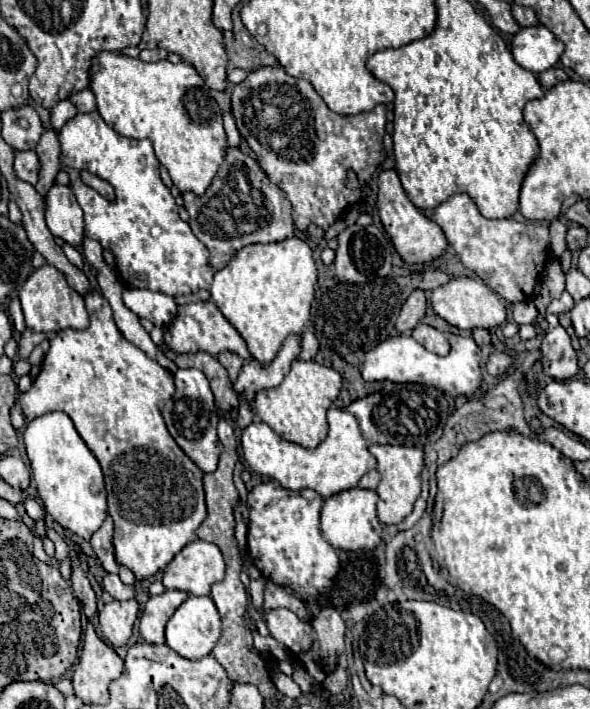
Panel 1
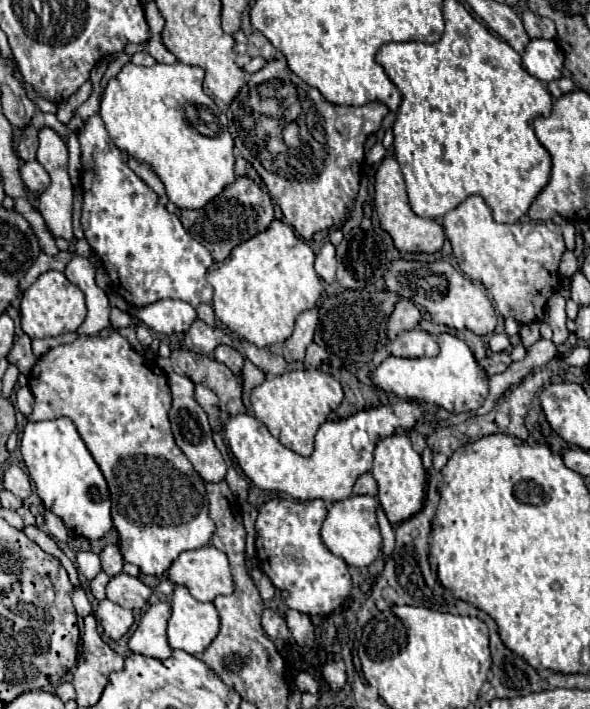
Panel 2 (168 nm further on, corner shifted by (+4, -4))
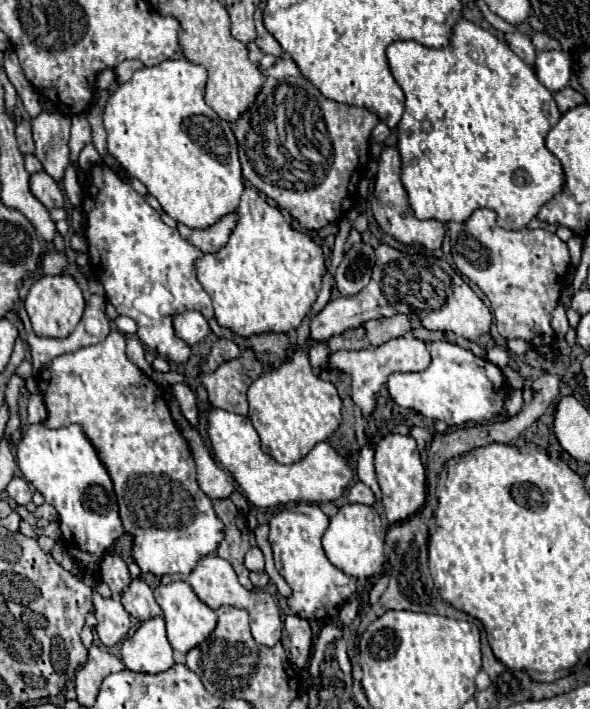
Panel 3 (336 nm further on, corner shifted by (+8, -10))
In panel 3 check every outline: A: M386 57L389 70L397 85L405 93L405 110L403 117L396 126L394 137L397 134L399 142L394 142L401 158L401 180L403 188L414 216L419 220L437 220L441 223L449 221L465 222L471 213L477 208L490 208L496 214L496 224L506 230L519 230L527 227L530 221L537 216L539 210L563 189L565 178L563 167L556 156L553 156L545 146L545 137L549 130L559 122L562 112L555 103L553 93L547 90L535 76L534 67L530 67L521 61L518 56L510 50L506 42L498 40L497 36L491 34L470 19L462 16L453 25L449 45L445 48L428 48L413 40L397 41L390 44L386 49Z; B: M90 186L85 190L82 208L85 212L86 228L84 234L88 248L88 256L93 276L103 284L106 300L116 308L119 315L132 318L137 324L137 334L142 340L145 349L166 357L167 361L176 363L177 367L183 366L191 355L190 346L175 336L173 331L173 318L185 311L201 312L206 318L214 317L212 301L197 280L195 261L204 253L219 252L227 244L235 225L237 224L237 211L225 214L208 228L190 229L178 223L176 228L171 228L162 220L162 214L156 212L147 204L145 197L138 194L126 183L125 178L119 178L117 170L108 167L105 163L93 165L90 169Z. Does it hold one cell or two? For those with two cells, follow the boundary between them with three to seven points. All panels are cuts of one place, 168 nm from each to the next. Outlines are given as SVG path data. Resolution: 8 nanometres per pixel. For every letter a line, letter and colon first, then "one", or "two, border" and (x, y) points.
A: one
B: two, border (175, 229), (185, 239), (204, 252)

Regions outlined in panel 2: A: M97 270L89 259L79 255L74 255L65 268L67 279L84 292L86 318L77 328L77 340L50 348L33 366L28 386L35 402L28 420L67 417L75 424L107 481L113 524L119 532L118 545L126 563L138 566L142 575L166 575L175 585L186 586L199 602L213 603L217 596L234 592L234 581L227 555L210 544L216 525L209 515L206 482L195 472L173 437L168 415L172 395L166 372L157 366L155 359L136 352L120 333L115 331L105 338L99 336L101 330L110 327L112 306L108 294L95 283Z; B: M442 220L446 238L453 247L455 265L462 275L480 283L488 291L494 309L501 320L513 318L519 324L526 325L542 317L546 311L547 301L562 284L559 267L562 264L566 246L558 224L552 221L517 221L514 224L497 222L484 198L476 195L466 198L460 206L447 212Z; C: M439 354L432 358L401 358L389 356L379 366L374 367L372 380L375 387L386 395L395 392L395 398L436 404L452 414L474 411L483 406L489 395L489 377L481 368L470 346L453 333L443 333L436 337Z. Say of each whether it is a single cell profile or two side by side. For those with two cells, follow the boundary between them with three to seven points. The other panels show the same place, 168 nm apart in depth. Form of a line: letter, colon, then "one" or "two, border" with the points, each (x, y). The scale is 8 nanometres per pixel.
A: two, border (209, 542), (207, 545), (196, 549), (183, 551), (171, 563), (166, 575)
B: one
C: one

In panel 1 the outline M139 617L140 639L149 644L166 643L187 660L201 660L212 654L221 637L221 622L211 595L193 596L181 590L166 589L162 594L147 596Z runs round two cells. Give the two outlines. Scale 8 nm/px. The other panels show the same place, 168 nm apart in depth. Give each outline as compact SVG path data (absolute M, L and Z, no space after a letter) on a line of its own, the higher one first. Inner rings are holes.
M166 589L162 594L147 596L139 617L140 639L149 644L164 644L167 621L187 597L188 593L172 589Z
M188 595L187 600L175 610L165 627L165 643L187 660L201 660L212 654L213 647L221 637L221 622L211 595Z

